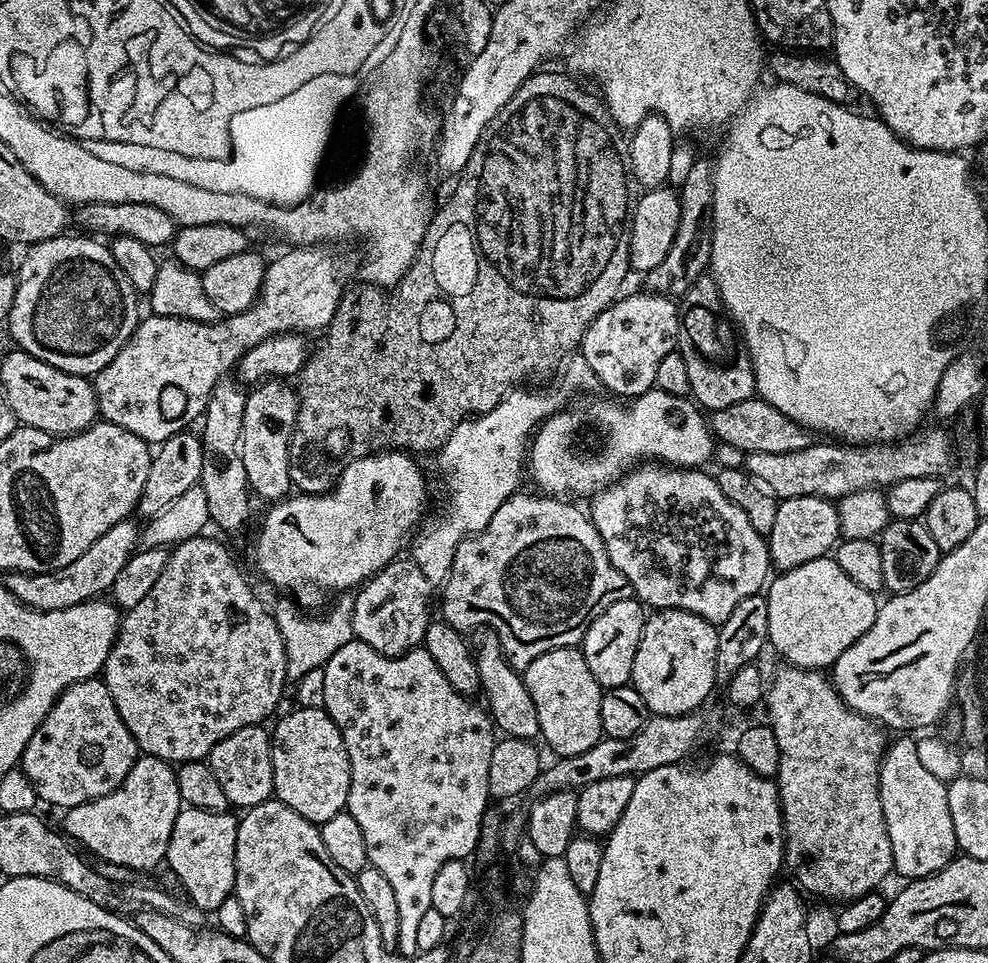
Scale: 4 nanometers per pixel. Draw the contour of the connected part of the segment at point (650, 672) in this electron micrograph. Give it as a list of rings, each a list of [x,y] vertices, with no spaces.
[[[677,608],[653,611],[644,621],[642,642],[634,654],[631,687],[642,694],[653,716],[681,716],[701,707],[716,682],[717,625]]]

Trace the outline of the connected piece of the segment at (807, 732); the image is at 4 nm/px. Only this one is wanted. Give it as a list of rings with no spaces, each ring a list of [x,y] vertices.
[[[783,666],[776,672],[776,677],[771,677],[766,688],[766,705],[768,704],[767,723],[774,730],[774,738],[778,738],[778,750],[780,751],[780,771],[778,773],[778,787],[780,790],[780,809],[784,815],[784,859],[787,871],[792,871],[791,879],[805,893],[813,892],[824,900],[840,900],[847,902],[858,898],[862,894],[879,889],[880,883],[889,875],[893,875],[892,847],[890,846],[890,834],[886,830],[886,818],[882,814],[882,798],[880,797],[880,764],[884,761],[886,751],[885,729],[875,720],[856,712],[838,694],[838,690],[832,684],[831,679],[823,671],[810,668],[794,668]]]

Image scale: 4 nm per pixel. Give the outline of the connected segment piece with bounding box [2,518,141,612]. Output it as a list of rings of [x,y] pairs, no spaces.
[[[129,518],[110,526],[110,530],[106,534],[102,534],[102,538],[98,538],[98,542],[94,542],[94,546],[90,546],[90,550],[78,554],[78,558],[74,558],[74,562],[70,562],[70,566],[62,566],[53,572],[9,572],[3,577],[5,579],[2,580],[3,587],[9,588],[20,604],[39,612],[66,610],[70,606],[78,606],[87,600],[103,597],[111,589],[114,578],[118,578],[122,566],[126,566],[126,562],[132,557],[133,552],[137,551],[141,529],[138,524],[136,528],[134,521],[135,519]]]

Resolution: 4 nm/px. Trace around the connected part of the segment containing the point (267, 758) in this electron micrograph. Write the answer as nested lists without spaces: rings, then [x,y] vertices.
[[[255,724],[246,726],[242,730],[234,730],[234,734],[230,734],[230,738],[222,738],[222,742],[218,742],[218,746],[214,746],[214,750],[210,750],[206,762],[210,766],[210,770],[214,770],[214,778],[218,778],[218,783],[226,793],[229,805],[236,807],[237,804],[240,810],[247,810],[258,806],[264,800],[273,799],[272,738],[267,727]]]

